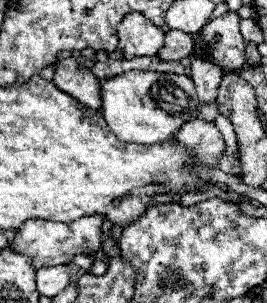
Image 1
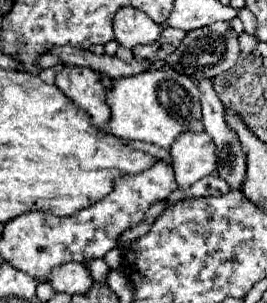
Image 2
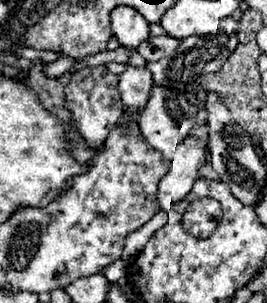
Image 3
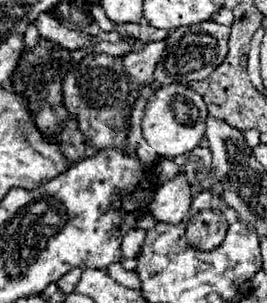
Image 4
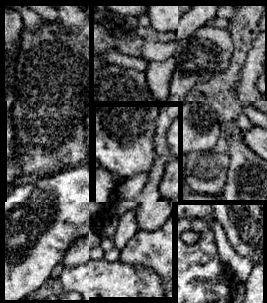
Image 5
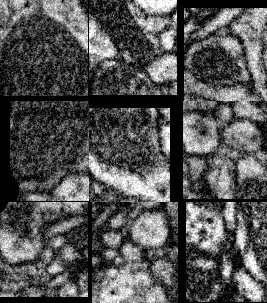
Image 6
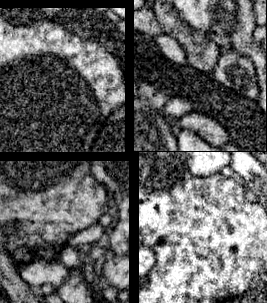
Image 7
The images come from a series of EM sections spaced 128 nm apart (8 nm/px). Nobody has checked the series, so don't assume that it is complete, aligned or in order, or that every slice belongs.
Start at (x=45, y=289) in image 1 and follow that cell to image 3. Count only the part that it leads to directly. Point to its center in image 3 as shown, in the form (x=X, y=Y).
(x=88, y=293)

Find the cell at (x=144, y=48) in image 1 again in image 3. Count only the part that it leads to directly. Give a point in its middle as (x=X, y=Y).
(x=131, y=29)

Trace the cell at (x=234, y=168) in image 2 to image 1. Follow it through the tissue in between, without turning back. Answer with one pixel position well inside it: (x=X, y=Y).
(x=205, y=76)

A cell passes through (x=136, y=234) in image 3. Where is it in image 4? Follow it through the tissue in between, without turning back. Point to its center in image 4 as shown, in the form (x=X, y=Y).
(x=133, y=241)

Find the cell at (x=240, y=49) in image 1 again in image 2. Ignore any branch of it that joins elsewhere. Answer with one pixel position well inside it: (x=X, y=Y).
(x=206, y=53)

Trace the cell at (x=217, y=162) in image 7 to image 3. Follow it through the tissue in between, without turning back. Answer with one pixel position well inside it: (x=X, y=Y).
(x=173, y=121)

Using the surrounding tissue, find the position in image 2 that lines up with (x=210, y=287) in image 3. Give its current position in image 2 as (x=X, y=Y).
(x=209, y=295)

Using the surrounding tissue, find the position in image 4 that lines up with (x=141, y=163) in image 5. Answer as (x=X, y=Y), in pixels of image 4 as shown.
(x=141, y=160)

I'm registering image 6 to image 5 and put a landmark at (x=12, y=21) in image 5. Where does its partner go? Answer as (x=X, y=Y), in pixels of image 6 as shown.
(x=5, y=10)

